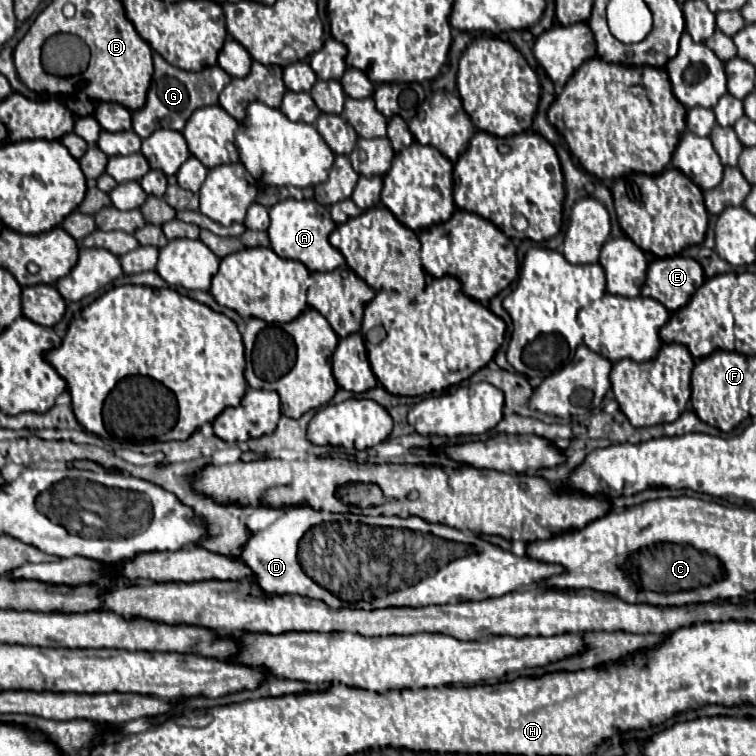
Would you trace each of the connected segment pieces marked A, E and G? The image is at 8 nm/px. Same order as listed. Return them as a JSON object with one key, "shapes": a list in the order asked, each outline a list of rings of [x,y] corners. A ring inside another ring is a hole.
{"shapes":[[[[285,199],[279,201],[269,209],[271,225],[269,225],[269,239],[271,249],[283,257],[303,263],[309,271],[333,271],[345,265],[345,257],[329,243],[329,233],[335,229],[335,223],[329,215],[329,209],[315,199]]],[[[665,257],[649,263],[647,281],[641,295],[653,297],[669,311],[677,311],[689,303],[689,297],[703,285],[703,267],[691,257]]],[[[153,53],[153,65],[155,65],[155,73],[147,93],[147,101],[141,109],[133,111],[133,131],[141,139],[149,137],[155,129],[161,129],[161,127],[181,131],[187,119],[191,117],[191,113],[199,107],[215,105],[221,89],[231,81],[231,77],[219,65],[205,67],[201,71],[183,71],[169,65],[159,53]]]]}

